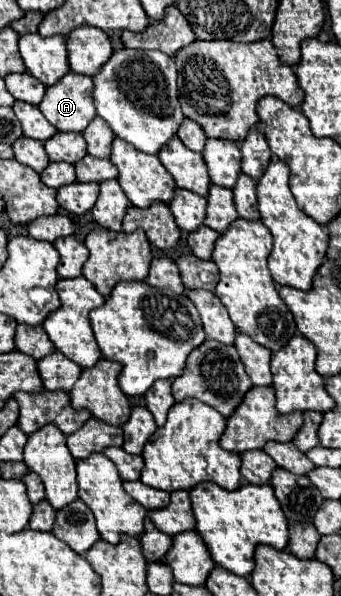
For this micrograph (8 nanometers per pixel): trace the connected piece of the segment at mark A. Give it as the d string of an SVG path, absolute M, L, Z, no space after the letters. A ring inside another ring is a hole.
M68 72L54 86L46 88L46 96L38 108L56 130L84 132L90 120L96 118L90 88L94 86L88 76Z

